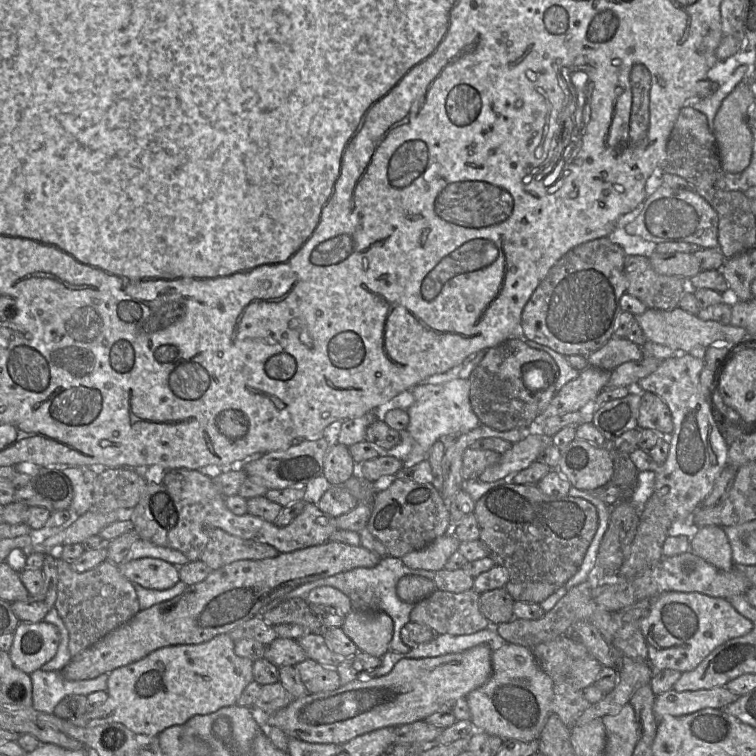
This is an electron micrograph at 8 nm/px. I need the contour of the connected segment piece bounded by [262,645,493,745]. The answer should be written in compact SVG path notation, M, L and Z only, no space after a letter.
M479 645L462 653L446 654L424 659L402 659L390 673L381 677L357 679L329 692L309 693L293 699L285 708L262 717L263 727L277 727L289 738L308 743L344 745L353 738L381 728L395 728L416 721L424 721L437 712L451 712L455 703L482 686L492 673L491 645Z

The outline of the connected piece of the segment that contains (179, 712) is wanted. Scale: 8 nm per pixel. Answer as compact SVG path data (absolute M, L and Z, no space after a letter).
M228 633L220 634L201 644L173 645L157 649L126 666L114 669L108 675L108 699L85 715L68 720L82 728L120 723L136 734L158 736L165 729L184 725L190 718L207 715L221 708L237 705L245 688L253 681L253 662L235 653L235 642Z

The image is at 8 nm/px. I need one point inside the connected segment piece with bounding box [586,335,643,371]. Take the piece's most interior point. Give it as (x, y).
(618, 350)

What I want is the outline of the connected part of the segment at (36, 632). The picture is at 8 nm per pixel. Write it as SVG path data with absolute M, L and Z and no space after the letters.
M46 621L20 622L13 636L10 658L17 668L29 675L50 661L60 644L58 628Z

